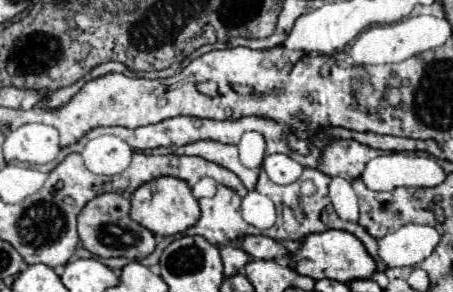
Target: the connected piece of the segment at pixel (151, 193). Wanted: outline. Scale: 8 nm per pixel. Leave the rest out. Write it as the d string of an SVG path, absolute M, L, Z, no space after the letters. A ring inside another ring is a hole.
M162 176L162 178L156 178L152 182L142 184L132 194L130 216L132 216L132 220L146 226L156 236L174 236L174 234L188 230L190 226L194 226L198 222L200 208L198 208L198 200L194 198L190 186L184 180L172 178L172 176Z

